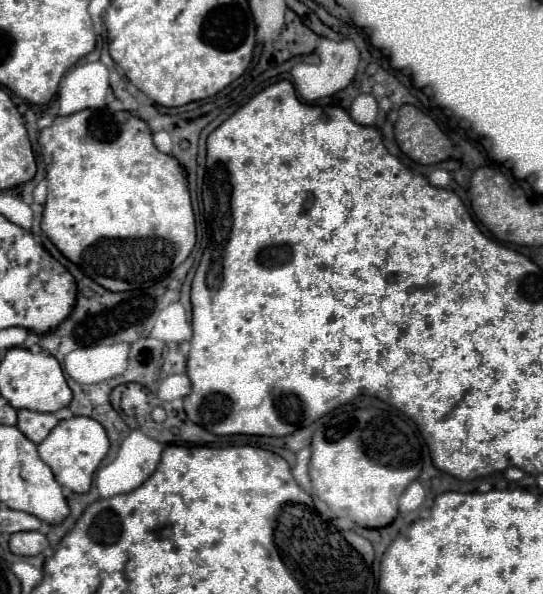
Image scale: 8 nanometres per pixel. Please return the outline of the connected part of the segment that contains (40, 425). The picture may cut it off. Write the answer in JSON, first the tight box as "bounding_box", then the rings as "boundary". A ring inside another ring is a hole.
{"bounding_box":[17,409,57,443],"boundary":[[[27,409],[17,411],[17,429],[33,443],[41,443],[55,425],[57,419],[53,413],[35,413]]]}

